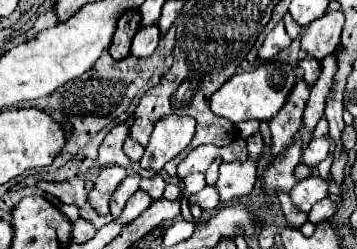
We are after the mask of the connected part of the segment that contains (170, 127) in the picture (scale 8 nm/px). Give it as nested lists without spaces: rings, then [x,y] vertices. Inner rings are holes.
[[[169,114],[157,120],[153,134],[149,138],[149,146],[141,158],[141,168],[161,172],[163,166],[173,160],[179,152],[183,152],[195,136],[195,118]]]

